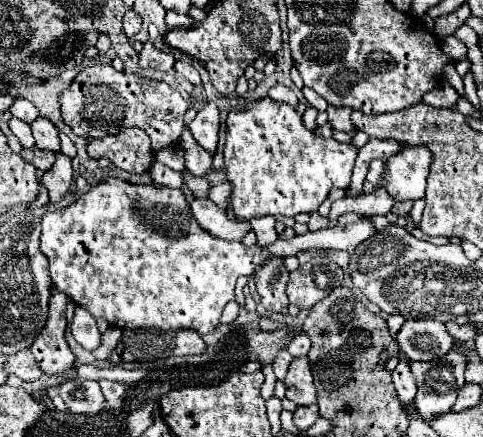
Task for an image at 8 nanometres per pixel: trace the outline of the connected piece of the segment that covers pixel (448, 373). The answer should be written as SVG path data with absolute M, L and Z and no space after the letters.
M451 349L445 357L431 363L411 363L417 377L415 405L425 419L451 411L457 391L465 385L463 373L467 363L467 355L459 349Z

